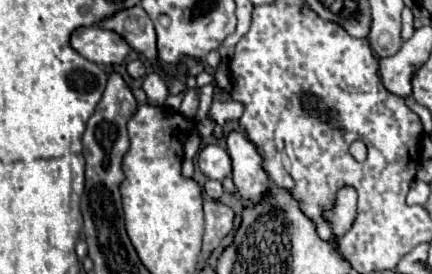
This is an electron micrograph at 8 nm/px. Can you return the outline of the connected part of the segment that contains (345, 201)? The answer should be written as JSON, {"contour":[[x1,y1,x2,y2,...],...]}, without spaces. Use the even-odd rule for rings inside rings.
{"contour":[[344,187,338,191,336,199,338,203,332,211,328,211,326,219,332,221,336,235,344,235,344,231,348,231,356,215,356,191,352,191,352,187]]}

